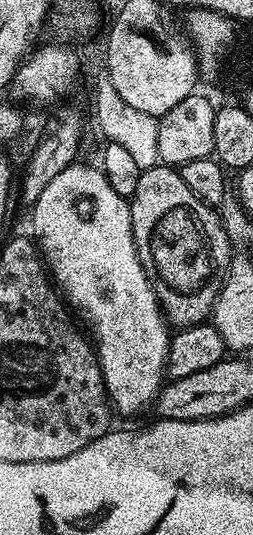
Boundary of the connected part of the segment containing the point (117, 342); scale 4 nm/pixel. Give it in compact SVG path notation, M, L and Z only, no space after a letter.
M76 160L58 173L43 189L37 202L30 206L30 234L55 285L63 291L66 298L68 293L67 301L72 301L84 313L85 320L92 325L91 337L94 339L96 357L100 359L100 371L104 377L104 387L108 390L109 403L124 414L136 414L155 403L166 382L170 326L160 308L160 301L152 290L152 281L146 276L136 251L129 199L114 192L99 165L83 166L81 162Z

